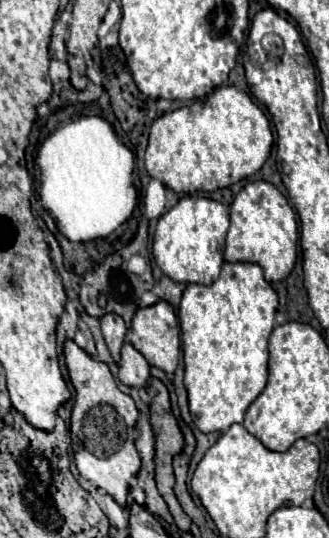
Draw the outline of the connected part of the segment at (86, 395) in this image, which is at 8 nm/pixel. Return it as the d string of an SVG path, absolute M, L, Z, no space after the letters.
M71 340L65 342L65 362L71 384L77 392L71 416L71 440L77 470L83 478L105 490L121 508L125 508L129 484L141 470L141 456L135 448L135 424L139 420L135 402L117 388L105 362L93 360Z

